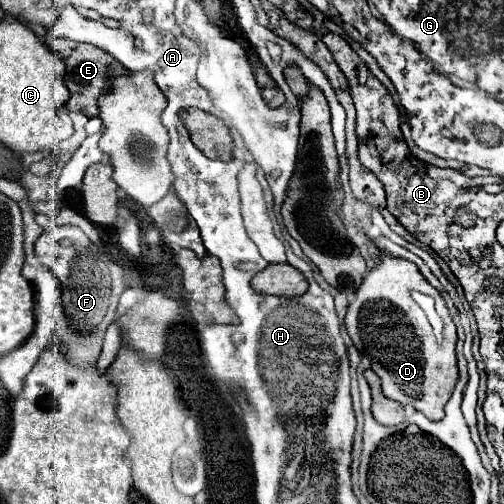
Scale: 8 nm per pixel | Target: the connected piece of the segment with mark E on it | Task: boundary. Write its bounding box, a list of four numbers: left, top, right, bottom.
[47,36,127,118]

